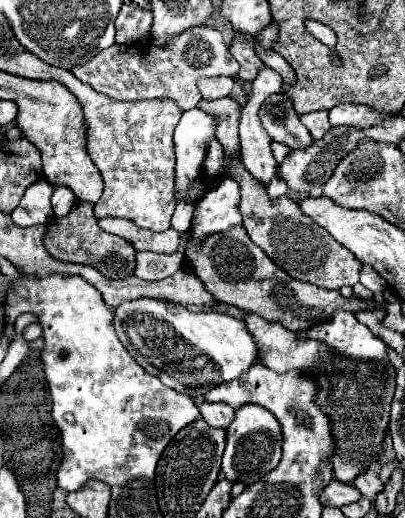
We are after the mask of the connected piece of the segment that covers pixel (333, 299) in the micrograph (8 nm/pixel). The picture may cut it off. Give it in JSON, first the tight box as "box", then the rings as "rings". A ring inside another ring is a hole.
{"box":[98,217,368,333],"rings":[[[106,217],[100,219],[98,225],[112,235],[118,235],[134,245],[136,251],[156,251],[156,253],[174,253],[180,245],[184,245],[184,267],[194,273],[206,287],[208,293],[214,295],[214,299],[222,303],[236,305],[242,311],[252,311],[266,321],[282,323],[286,329],[298,333],[306,331],[322,321],[328,321],[330,315],[336,309],[346,311],[360,311],[368,309],[366,301],[362,299],[346,299],[340,295],[340,291],[330,291],[312,283],[296,281],[288,273],[284,273],[280,267],[276,267],[268,255],[252,243],[248,237],[244,225],[234,225],[232,229],[224,233],[212,233],[202,239],[202,243],[196,243],[192,237],[192,231],[178,233],[176,229],[166,229],[162,233],[154,233],[148,229],[142,229],[126,219],[114,219]]]}

